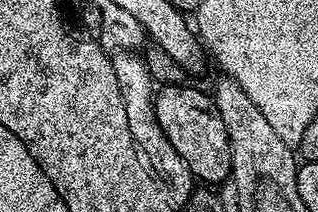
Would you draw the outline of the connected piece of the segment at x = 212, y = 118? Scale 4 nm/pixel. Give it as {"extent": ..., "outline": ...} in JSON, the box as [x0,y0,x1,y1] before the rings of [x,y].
{"extent":[154,85,231,185],"outline":[[[183,85],[181,87],[162,87],[154,97],[154,112],[160,121],[160,129],[172,141],[176,153],[188,161],[190,172],[195,180],[206,185],[222,185],[231,178],[230,138],[228,129],[220,117],[213,98],[198,87]]]}

